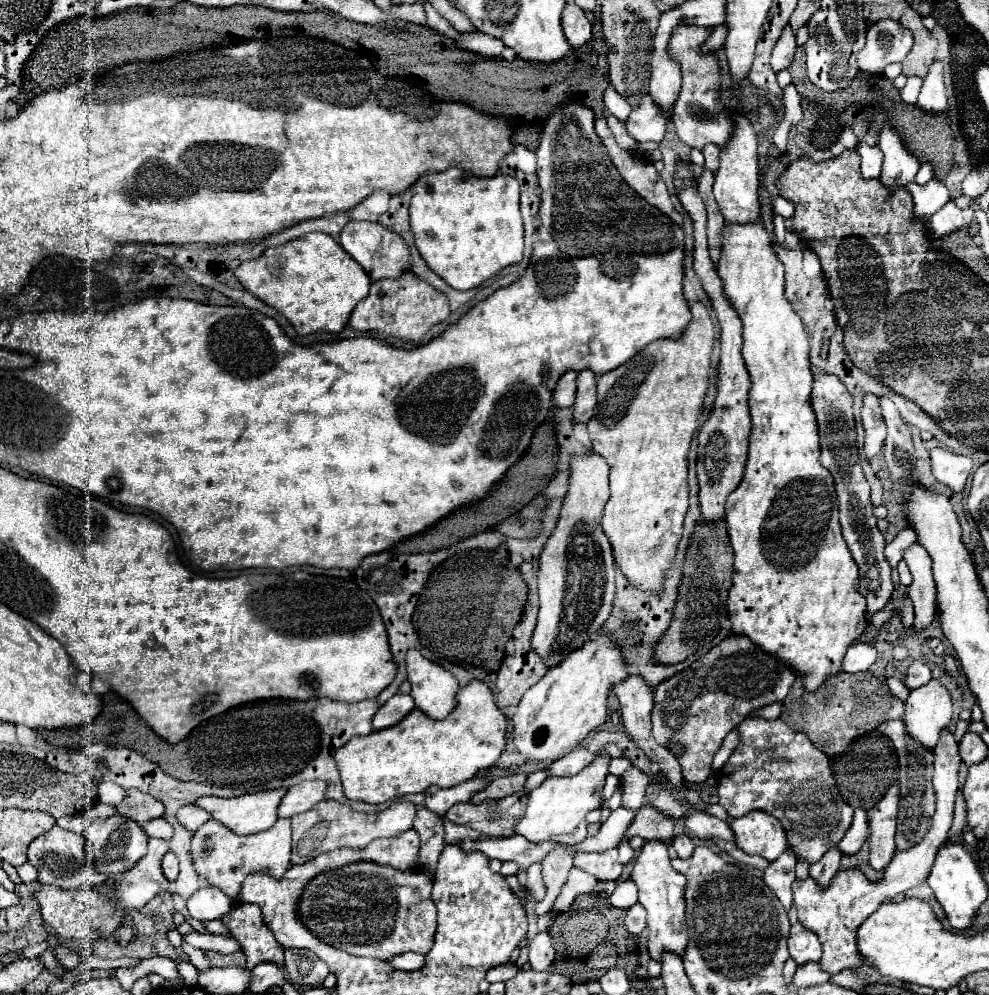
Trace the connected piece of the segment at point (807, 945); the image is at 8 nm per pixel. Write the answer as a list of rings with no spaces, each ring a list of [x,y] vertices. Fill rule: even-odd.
[[[794,924],[790,928],[788,950],[798,966],[804,962],[810,962],[810,960],[818,962],[822,956],[822,946],[820,946],[816,934],[808,932],[808,928],[804,928],[802,924]]]

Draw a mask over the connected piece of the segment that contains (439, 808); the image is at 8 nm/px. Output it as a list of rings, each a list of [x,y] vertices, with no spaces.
[[[488,770],[478,772],[472,780],[462,782],[462,784],[452,786],[452,788],[430,786],[430,788],[424,792],[424,808],[430,810],[432,814],[444,816],[448,808],[452,808],[452,806],[458,804],[458,802],[468,802],[468,800],[470,800],[470,794],[482,790],[482,788],[486,786],[486,780],[484,780],[486,774],[488,774]]]

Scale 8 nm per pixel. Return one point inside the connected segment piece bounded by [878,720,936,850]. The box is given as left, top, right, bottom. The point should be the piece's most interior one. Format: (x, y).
(917, 801)

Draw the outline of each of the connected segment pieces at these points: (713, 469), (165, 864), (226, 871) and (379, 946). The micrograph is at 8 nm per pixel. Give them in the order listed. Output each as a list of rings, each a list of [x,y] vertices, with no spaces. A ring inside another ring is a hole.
[[[680,162],[674,184],[680,196],[682,206],[694,220],[694,272],[698,274],[702,288],[706,290],[712,308],[716,312],[716,318],[720,322],[720,374],[718,374],[718,396],[716,406],[706,424],[702,426],[698,440],[698,500],[702,508],[702,516],[710,528],[716,528],[718,520],[726,518],[726,498],[732,494],[744,476],[746,466],[746,452],[748,452],[748,434],[750,434],[750,412],[748,412],[748,390],[750,390],[750,376],[744,366],[744,358],[740,354],[742,350],[742,328],[736,312],[728,308],[728,302],[724,300],[724,294],[720,294],[720,278],[714,270],[714,264],[708,256],[708,244],[706,244],[706,208],[696,192],[696,184],[692,180],[692,166],[686,162]]]
[[[168,852],[162,860],[162,870],[164,870],[164,876],[172,882],[176,876],[178,876],[178,858],[174,852]]]
[[[280,818],[270,830],[250,836],[238,836],[224,824],[208,820],[192,838],[192,860],[196,872],[206,876],[210,884],[218,886],[232,900],[238,896],[240,884],[250,872],[264,870],[272,872],[272,876],[282,876],[290,868],[290,850],[290,818]]]
[[[356,862],[308,880],[298,900],[298,914],[302,924],[328,946],[354,956],[390,960],[402,952],[426,954],[432,948],[436,904],[430,892],[432,878],[422,870],[416,874],[376,862]]]

